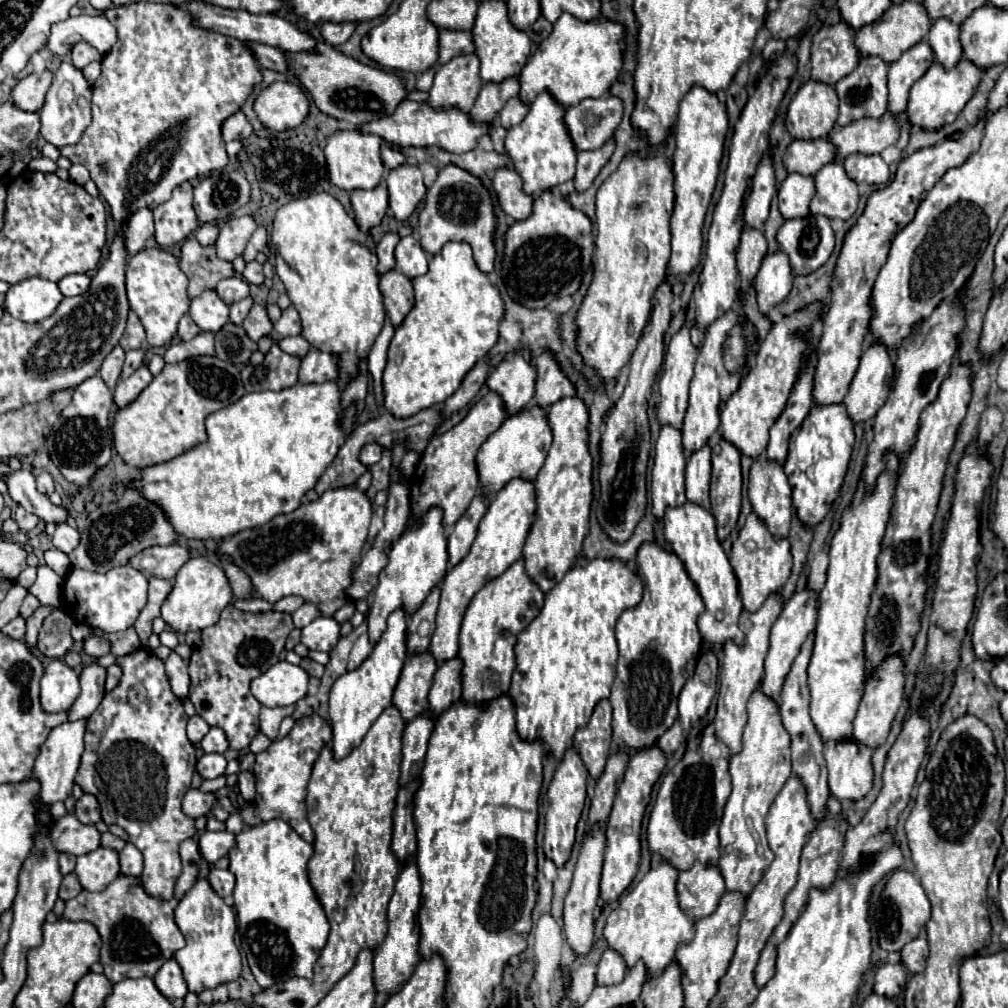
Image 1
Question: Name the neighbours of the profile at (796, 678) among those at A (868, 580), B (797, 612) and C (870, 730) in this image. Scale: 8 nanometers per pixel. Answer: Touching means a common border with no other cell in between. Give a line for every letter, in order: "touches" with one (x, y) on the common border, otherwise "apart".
A: touches (809, 693)
B: touches (791, 665)
C: apart

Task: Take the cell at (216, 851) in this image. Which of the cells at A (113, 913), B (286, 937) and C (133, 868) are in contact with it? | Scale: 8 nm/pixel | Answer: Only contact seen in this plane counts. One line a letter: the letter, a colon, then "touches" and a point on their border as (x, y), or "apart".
A: touches (199, 849)
B: touches (234, 846)
C: apart

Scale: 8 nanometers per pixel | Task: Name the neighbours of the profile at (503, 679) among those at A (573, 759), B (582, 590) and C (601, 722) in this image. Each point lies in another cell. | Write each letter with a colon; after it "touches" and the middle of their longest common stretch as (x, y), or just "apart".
A: apart
B: touches (517, 639)
C: apart

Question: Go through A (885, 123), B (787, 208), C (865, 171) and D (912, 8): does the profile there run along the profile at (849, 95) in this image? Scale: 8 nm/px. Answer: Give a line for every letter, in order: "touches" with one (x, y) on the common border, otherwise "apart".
A: touches (862, 118)
B: apart
C: apart
D: touches (875, 56)

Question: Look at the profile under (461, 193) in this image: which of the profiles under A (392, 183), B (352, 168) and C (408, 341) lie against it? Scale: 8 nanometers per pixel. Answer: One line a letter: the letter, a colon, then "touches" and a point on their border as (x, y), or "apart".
A: touches (422, 200)
B: apart
C: touches (472, 254)

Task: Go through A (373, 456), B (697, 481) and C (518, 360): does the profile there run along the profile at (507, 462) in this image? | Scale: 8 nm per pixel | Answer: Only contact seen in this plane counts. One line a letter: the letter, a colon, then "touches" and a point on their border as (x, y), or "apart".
A: apart
B: apart
C: touches (521, 409)

